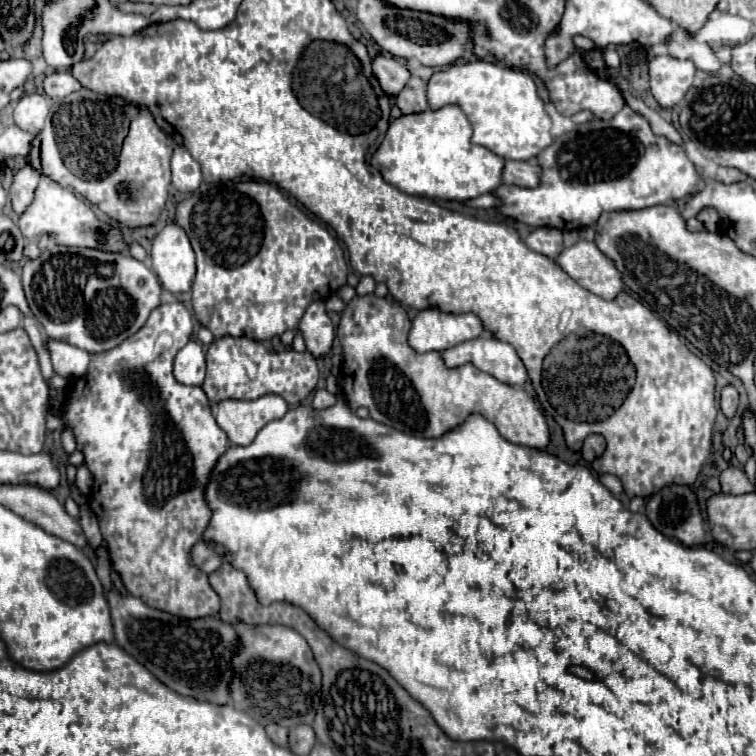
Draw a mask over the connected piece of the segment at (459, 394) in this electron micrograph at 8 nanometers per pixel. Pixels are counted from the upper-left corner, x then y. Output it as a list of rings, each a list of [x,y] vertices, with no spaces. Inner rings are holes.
[[[355,296],[345,306],[337,328],[345,354],[339,380],[351,410],[367,406],[373,420],[419,438],[441,438],[477,412],[493,422],[499,434],[513,444],[535,450],[543,450],[549,444],[545,416],[523,388],[499,382],[473,364],[455,370],[445,368],[439,352],[419,354],[409,346],[409,328],[411,320],[405,308],[391,296]]]

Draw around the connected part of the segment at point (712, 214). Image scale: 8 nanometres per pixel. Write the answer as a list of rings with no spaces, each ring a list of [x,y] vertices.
[[[705,208],[697,214],[697,220],[705,226],[705,230],[709,232],[717,232],[717,224],[719,224],[719,214],[713,208]]]

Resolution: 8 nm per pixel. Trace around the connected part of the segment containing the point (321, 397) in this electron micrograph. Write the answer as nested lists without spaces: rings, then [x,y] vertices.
[[[317,390],[315,398],[313,398],[313,408],[321,410],[321,408],[329,408],[331,404],[335,404],[335,394],[327,392],[327,390]]]

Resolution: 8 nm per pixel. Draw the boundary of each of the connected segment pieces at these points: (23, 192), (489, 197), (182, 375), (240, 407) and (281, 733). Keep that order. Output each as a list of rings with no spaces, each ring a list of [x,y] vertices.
[[[29,164],[15,174],[13,184],[9,188],[9,194],[11,194],[13,210],[17,214],[23,214],[27,210],[27,206],[33,202],[35,188],[39,184],[39,178],[41,178],[41,174],[35,168],[31,168]]]
[[[485,194],[485,196],[477,196],[473,200],[467,200],[465,204],[471,208],[491,208],[491,206],[497,206],[499,200],[493,194]]]
[[[191,340],[185,344],[185,348],[179,350],[173,364],[173,376],[181,384],[201,386],[205,378],[205,354],[199,342]]]
[[[261,396],[257,400],[223,400],[217,404],[215,420],[233,446],[249,446],[257,432],[271,420],[279,420],[289,410],[281,396]]]
[[[269,724],[269,726],[265,726],[265,732],[267,732],[267,736],[277,744],[277,746],[287,746],[287,730],[283,728],[283,726],[279,726],[279,724]]]

